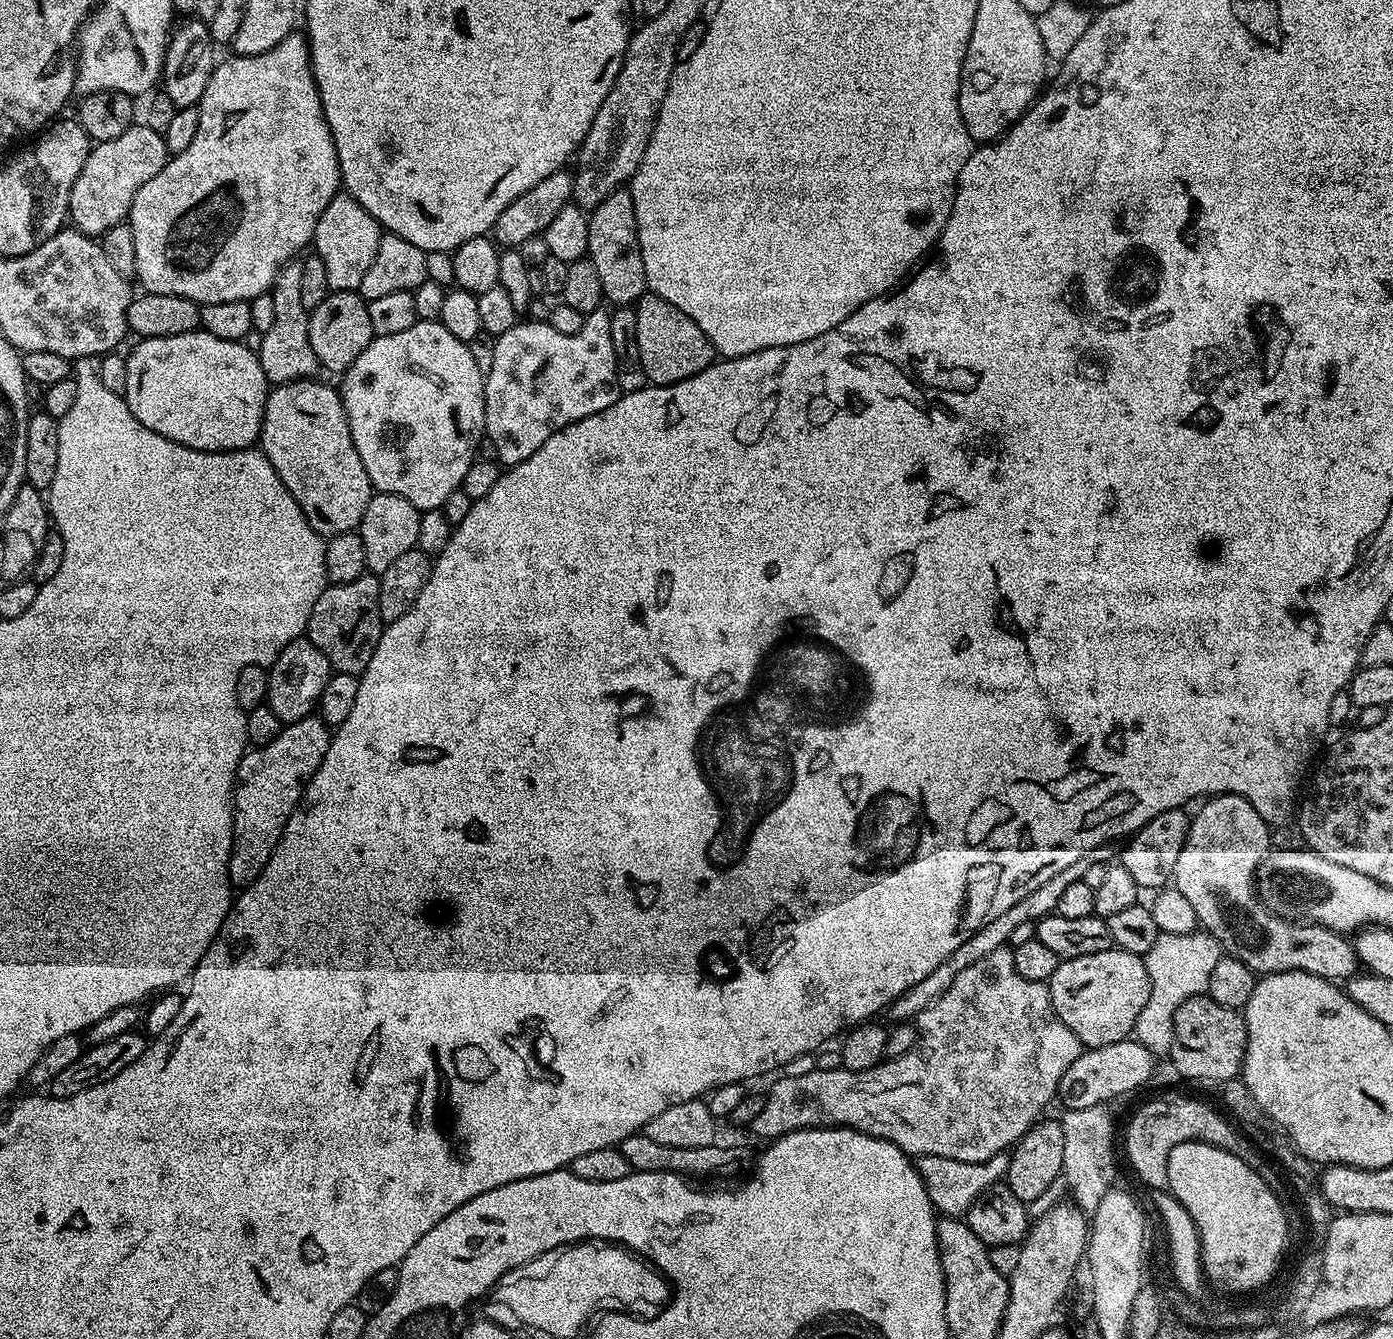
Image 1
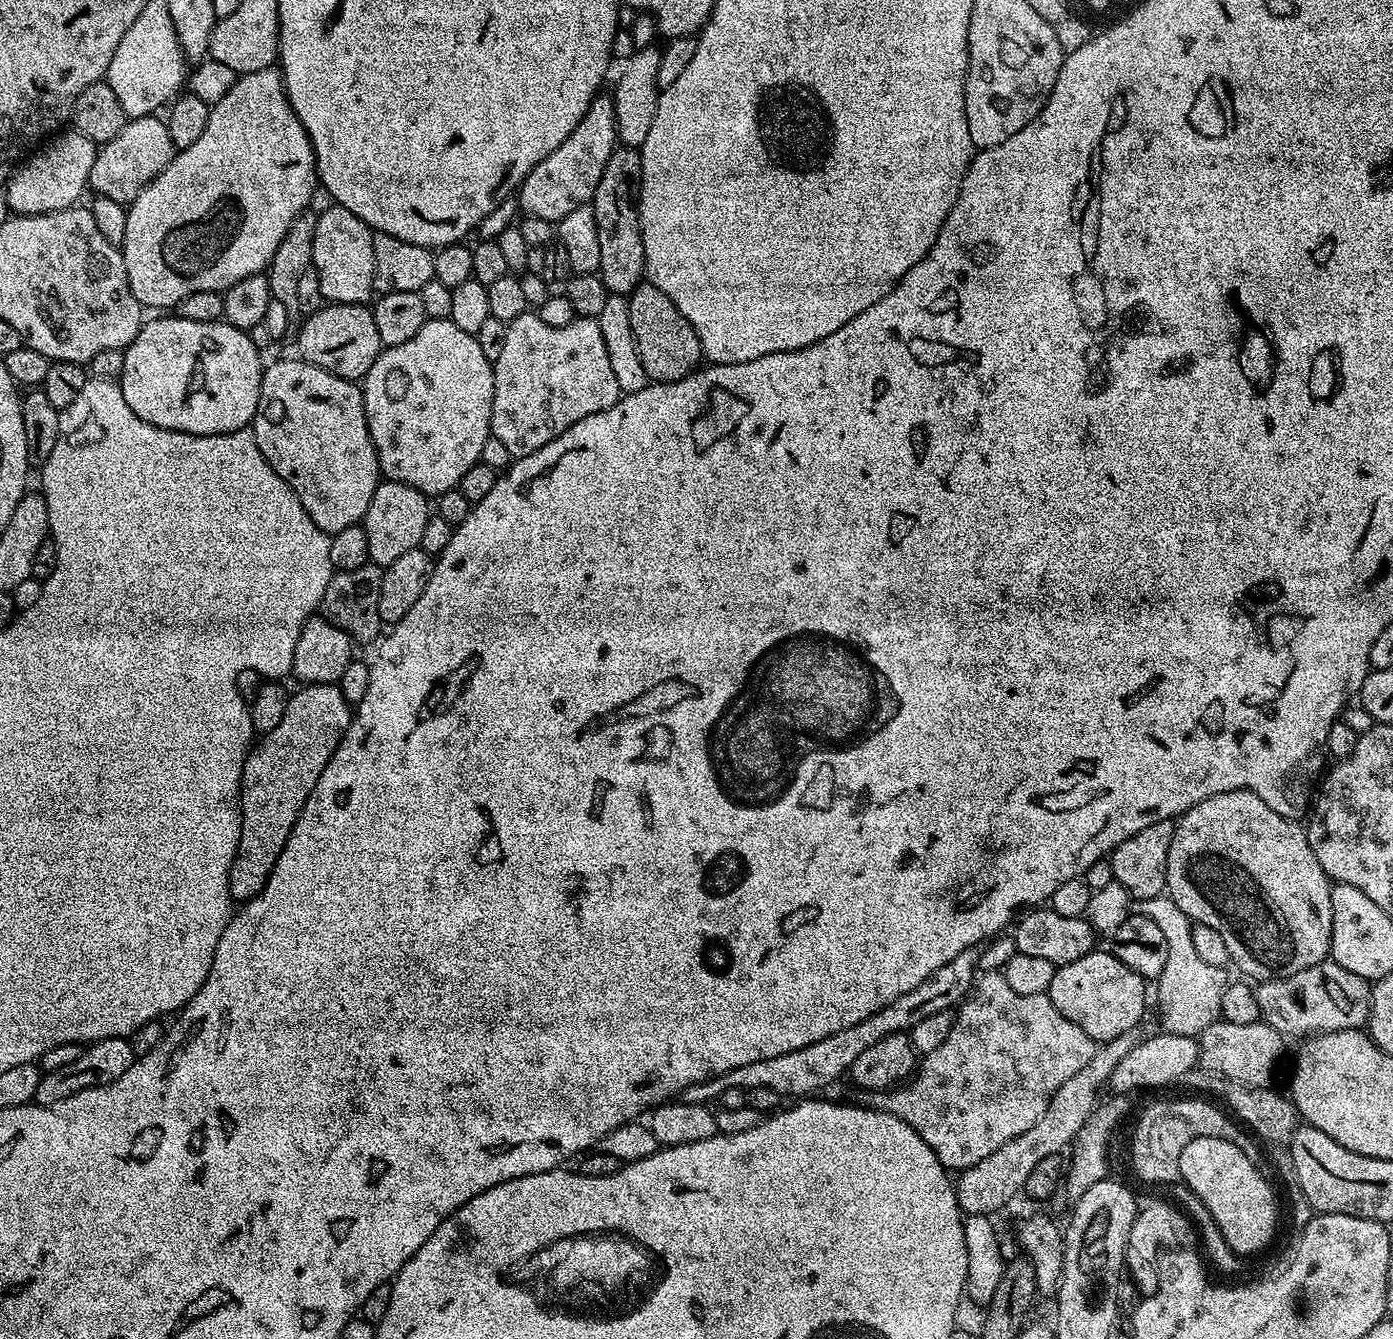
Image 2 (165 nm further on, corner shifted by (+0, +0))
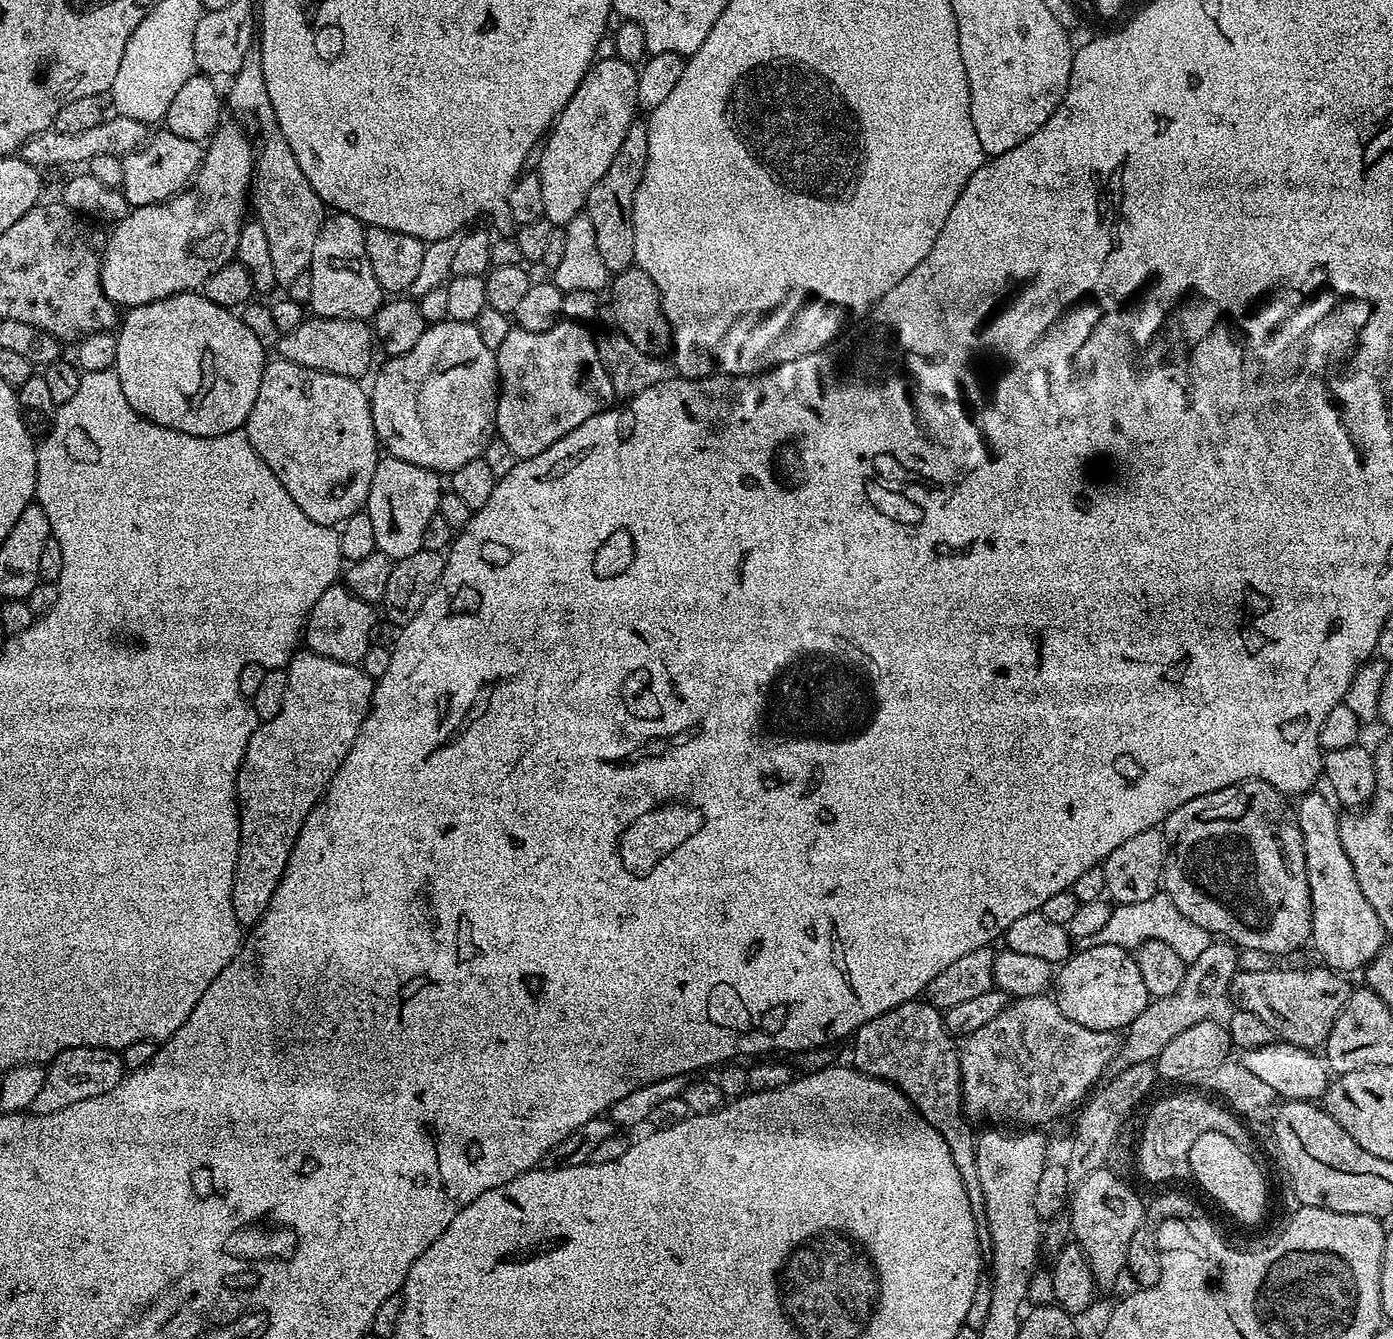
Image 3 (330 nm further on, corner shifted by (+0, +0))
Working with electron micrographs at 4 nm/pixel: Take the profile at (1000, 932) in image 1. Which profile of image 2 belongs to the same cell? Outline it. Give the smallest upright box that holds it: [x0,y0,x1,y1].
[678,947,980,1105]

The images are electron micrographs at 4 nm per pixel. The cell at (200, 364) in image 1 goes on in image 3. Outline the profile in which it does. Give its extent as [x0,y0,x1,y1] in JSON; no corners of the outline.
[114,290,266,436]

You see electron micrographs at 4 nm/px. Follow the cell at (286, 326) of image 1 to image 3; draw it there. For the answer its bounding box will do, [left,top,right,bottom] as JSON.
[226,59,326,286]

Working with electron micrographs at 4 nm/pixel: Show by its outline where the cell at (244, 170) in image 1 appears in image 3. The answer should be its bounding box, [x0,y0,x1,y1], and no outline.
[100,127,254,310]

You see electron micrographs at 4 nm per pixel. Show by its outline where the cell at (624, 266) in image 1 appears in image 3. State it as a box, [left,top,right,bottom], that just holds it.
[586,118,650,274]

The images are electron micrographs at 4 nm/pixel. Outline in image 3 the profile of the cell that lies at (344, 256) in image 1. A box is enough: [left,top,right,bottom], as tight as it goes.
[308,212,386,320]

